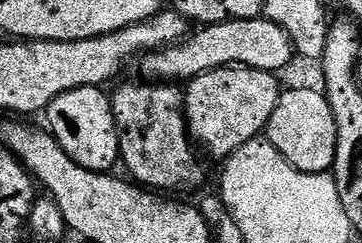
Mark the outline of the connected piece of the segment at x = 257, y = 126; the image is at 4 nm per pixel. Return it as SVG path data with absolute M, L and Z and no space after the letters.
M223 66L220 70L210 70L205 72L201 76L192 78L190 82L186 83L185 93L183 96L183 112L187 115L187 129L194 141L196 143L202 144L202 142L207 142L207 146L211 149L211 154L215 158L220 158L220 160L226 160L230 158L233 152L237 152L237 148L241 148L246 142L252 142L254 138L260 137L266 131L269 120L273 116L273 108L277 108L277 100L279 99L281 93L281 85L274 73L270 70L254 70L248 66Z

